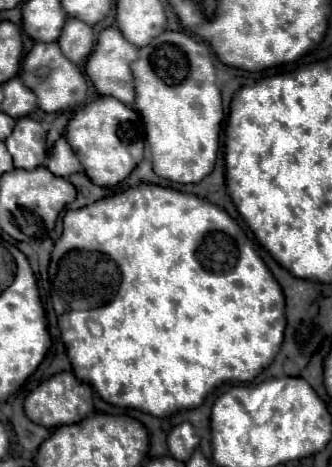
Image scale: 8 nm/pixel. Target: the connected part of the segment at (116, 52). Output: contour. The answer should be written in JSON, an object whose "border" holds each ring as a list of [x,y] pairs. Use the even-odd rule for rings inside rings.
{"border":[[[107,27],[99,33],[97,37],[97,47],[95,51],[91,53],[91,57],[87,59],[87,65],[85,65],[85,73],[87,77],[91,79],[93,87],[97,89],[99,95],[109,95],[109,97],[115,97],[119,101],[123,101],[125,105],[135,105],[135,89],[133,89],[133,75],[131,75],[131,69],[129,65],[137,59],[137,49],[135,45],[131,45],[121,33],[117,27]]]}

